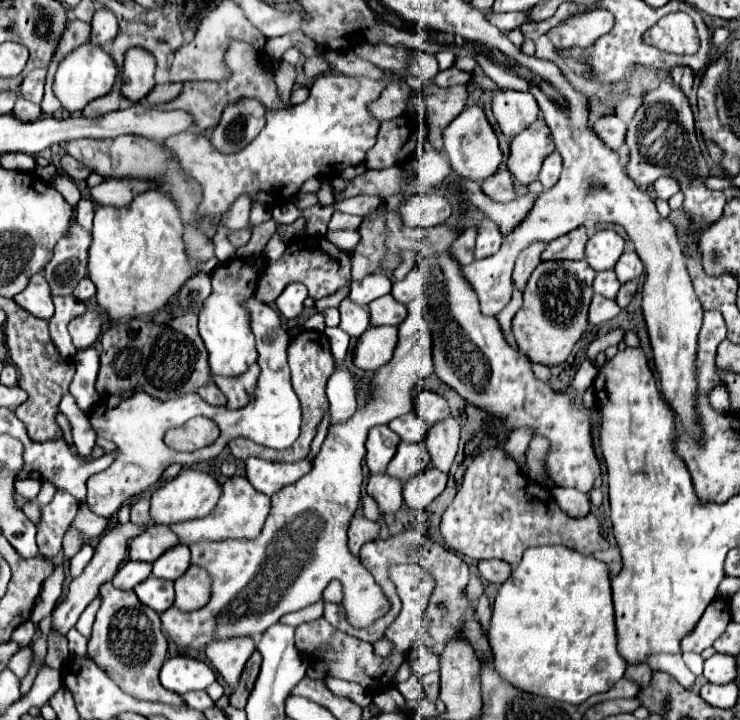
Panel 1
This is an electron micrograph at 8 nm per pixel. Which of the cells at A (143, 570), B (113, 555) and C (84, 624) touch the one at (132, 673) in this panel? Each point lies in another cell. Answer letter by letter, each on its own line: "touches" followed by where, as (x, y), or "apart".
A: touches (120, 588)
B: touches (103, 584)
C: touches (95, 615)

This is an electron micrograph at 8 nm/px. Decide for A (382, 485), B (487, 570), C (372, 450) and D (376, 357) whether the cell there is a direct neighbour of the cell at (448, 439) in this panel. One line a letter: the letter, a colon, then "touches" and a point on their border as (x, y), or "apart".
A: apart
B: apart
C: apart
D: apart

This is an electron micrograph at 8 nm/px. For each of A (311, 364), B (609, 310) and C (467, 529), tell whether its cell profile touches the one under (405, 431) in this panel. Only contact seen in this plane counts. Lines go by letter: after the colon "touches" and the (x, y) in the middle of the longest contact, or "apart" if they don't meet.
A: apart
B: apart
C: apart

